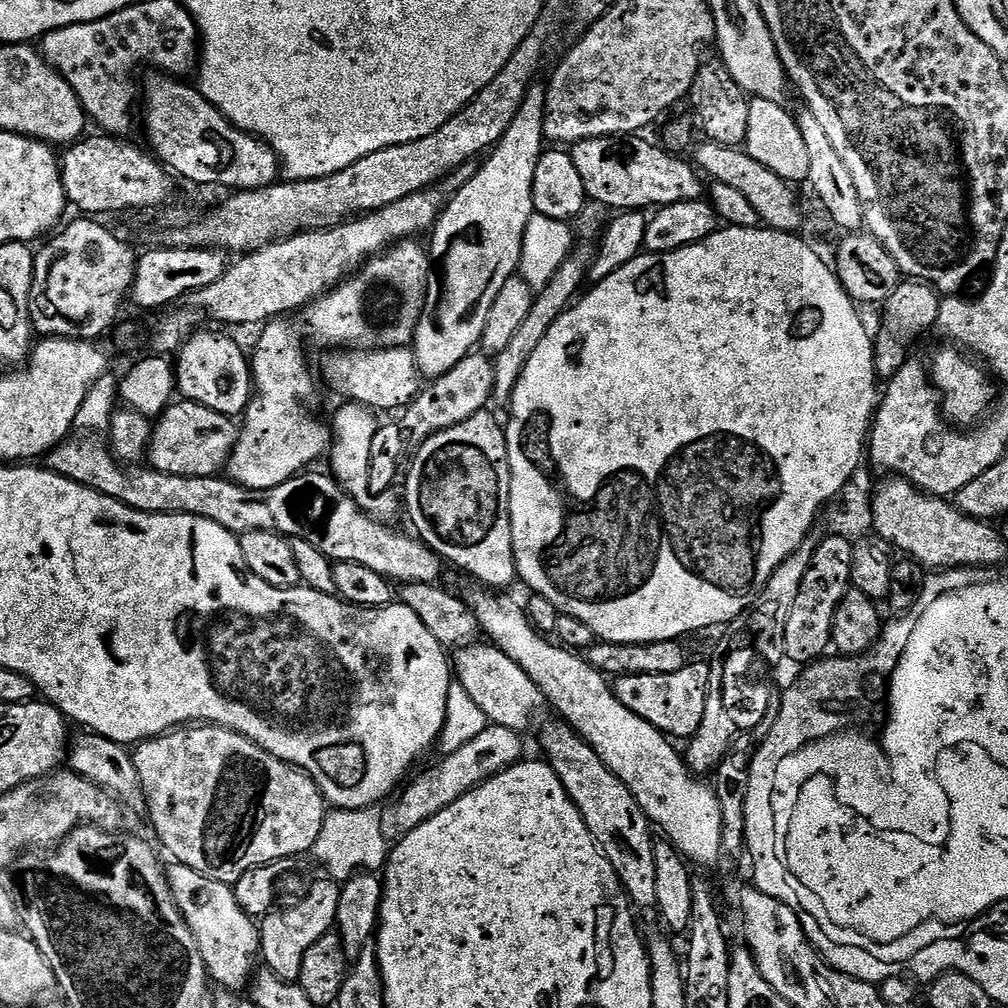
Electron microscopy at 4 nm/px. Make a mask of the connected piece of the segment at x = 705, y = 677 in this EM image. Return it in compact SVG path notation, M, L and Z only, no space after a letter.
M689 662L682 666L682 670L674 670L674 674L617 676L614 680L614 691L618 702L638 714L638 718L650 722L650 726L654 726L665 736L684 742L695 736L698 726L702 726L702 714L706 714L711 669L711 663L708 662Z

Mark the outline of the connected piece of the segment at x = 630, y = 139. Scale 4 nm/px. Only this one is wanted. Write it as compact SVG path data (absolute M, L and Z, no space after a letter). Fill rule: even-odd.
M625 134L622 136L603 136L579 140L571 145L570 155L574 166L578 166L578 174L582 174L584 189L588 200L597 200L612 210L652 210L657 206L677 204L680 200L699 200L705 195L706 184L701 173L691 163L688 164L679 155L665 150L659 143L651 144L640 134Z

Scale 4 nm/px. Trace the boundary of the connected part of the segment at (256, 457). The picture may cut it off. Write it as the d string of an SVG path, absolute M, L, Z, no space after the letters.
M409 238L401 240L399 244L383 251L379 256L372 257L371 260L360 265L347 280L336 285L330 292L325 292L318 300L311 306L305 307L299 314L293 315L291 318L277 318L275 320L267 321L259 329L260 337L256 340L256 349L250 352L250 367L252 370L252 382L254 391L252 394L252 401L248 403L248 409L242 414L242 427L239 429L236 445L230 454L228 463L226 465L227 479L231 480L234 484L241 484L243 488L250 490L270 490L274 486L282 486L282 482L286 482L291 476L295 476L307 469L315 460L320 460L329 455L330 445L332 443L332 433L329 425L324 424L320 420L315 420L314 417L308 413L308 403L312 400L312 395L316 392L316 384L312 381L312 372L308 369L308 360L304 357L304 339L312 340L325 340L328 344L336 344L332 346L344 346L340 344L352 344L348 346L355 346L360 350L367 350L370 348L407 348L411 345L412 335L416 332L416 324L420 320L420 313L424 306L424 298L426 295L426 269L429 267L430 260L422 249L416 245L415 239Z

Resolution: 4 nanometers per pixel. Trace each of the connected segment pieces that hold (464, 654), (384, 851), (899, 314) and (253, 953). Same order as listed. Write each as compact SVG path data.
M473 642L455 649L455 679L466 690L466 694L470 694L474 702L478 702L478 707L482 714L486 714L489 722L504 725L521 734L527 733L536 711L542 706L545 707L544 695L541 694L539 686L528 677L526 670L522 670L522 666L511 660L501 648L488 642L480 643Z
M375 807L332 808L325 811L322 834L312 847L311 855L325 868L327 879L343 882L363 870L380 870L390 855L390 843L384 837L380 816Z
M905 279L890 294L890 298L884 301L884 325L880 328L880 337L874 340L874 351L876 354L876 375L881 381L887 382L902 365L907 364L910 359L908 343L937 327L936 319L940 313L940 302L942 296L931 284L925 284L922 280Z
M169 863L166 871L172 901L184 915L186 926L190 926L198 942L211 983L220 984L216 986L234 993L247 989L254 976L252 963L260 956L260 929L257 921L246 915L242 906L238 906L233 885L206 878L185 864Z

